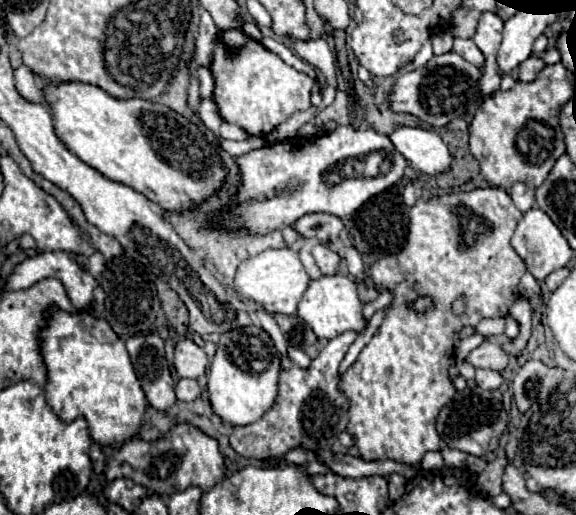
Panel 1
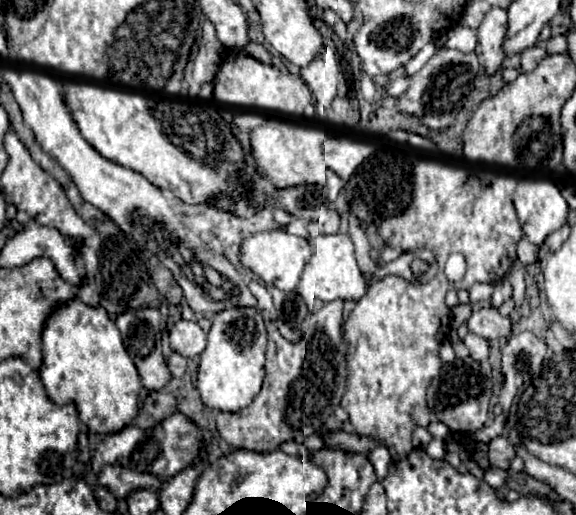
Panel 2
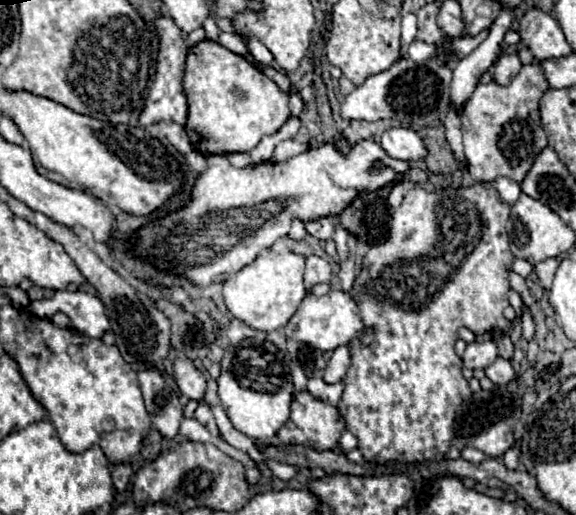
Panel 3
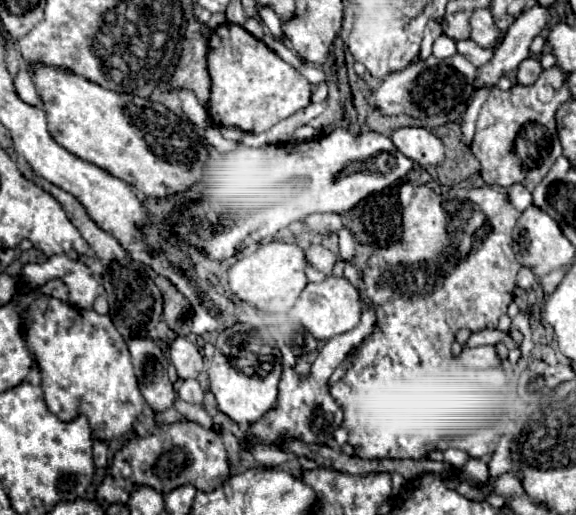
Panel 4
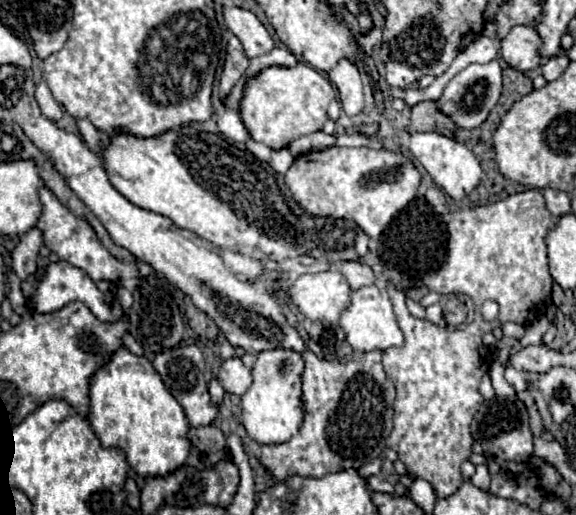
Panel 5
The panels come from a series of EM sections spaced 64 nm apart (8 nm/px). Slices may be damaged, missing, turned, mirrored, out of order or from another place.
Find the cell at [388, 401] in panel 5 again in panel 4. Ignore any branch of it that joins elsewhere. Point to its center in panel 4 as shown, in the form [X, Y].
[304, 411]

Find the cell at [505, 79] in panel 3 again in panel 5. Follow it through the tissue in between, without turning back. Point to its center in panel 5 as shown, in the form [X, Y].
[554, 68]

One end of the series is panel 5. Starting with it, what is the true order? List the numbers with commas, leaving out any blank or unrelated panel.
5, 2, 1, 4, 3

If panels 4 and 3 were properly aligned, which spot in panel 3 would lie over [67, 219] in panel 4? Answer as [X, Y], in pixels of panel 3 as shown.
[63, 253]

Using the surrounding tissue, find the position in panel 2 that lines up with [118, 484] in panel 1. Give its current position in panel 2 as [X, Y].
[106, 467]

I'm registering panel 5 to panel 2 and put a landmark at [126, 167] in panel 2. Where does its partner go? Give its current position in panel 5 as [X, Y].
[154, 210]

